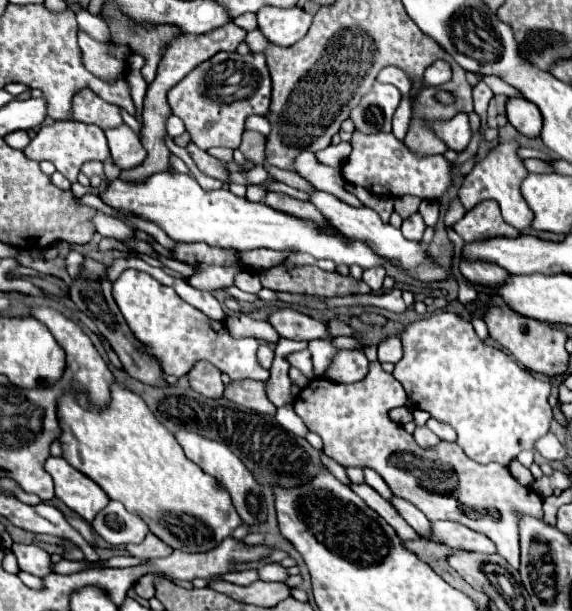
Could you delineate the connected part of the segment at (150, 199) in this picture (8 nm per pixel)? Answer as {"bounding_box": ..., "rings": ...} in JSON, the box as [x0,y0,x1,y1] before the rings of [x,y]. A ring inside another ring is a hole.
{"bounding_box":[101,169,393,269],"rings":[[[167,169],[151,175],[145,183],[125,183],[121,179],[109,181],[101,199],[115,209],[131,211],[147,221],[159,225],[173,241],[195,243],[205,241],[213,247],[233,247],[237,251],[251,249],[275,249],[291,253],[309,253],[315,259],[331,259],[335,265],[359,265],[363,269],[393,265],[391,259],[377,255],[365,241],[351,239],[331,225],[317,225],[289,213],[267,207],[265,203],[253,203],[245,197],[235,197],[229,189],[203,191],[191,175]]]}

